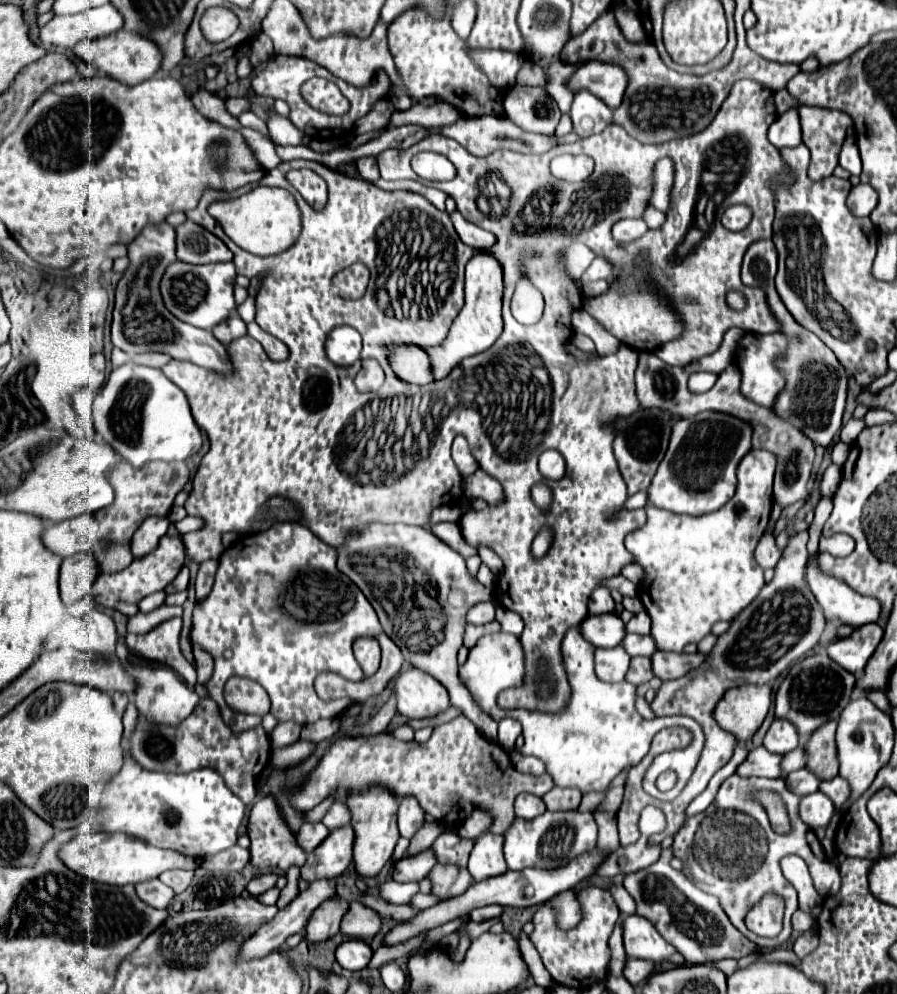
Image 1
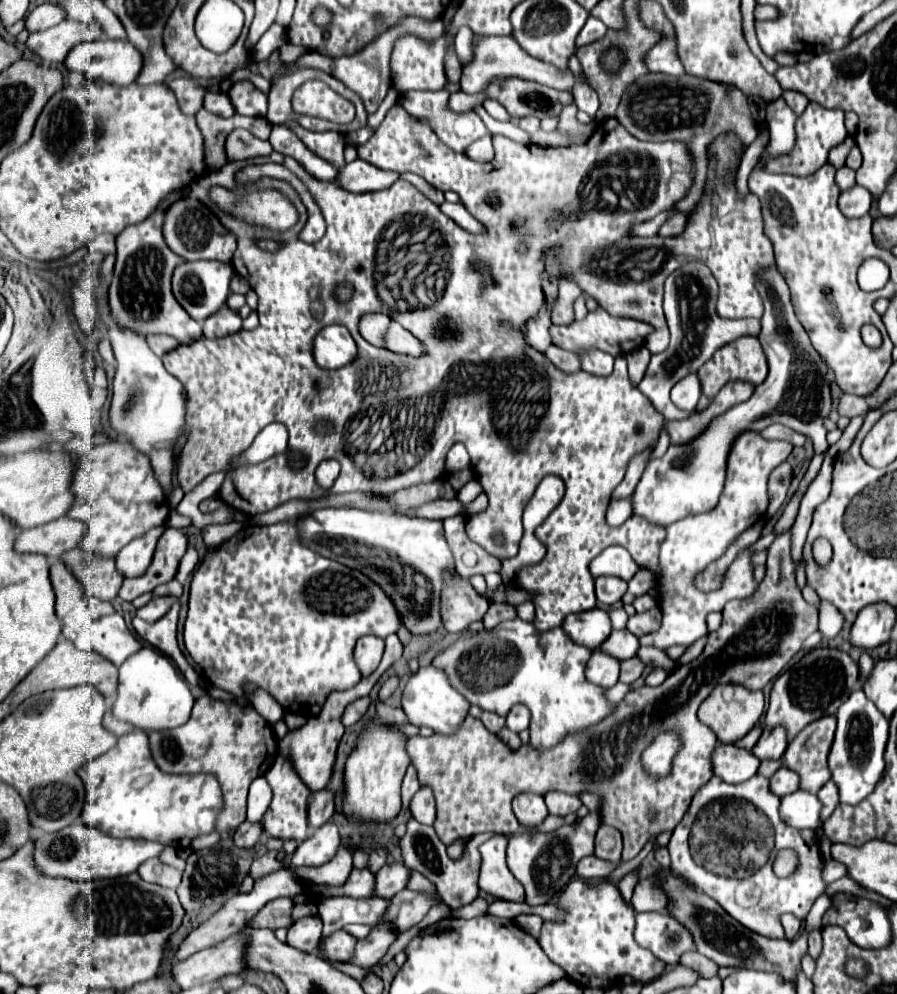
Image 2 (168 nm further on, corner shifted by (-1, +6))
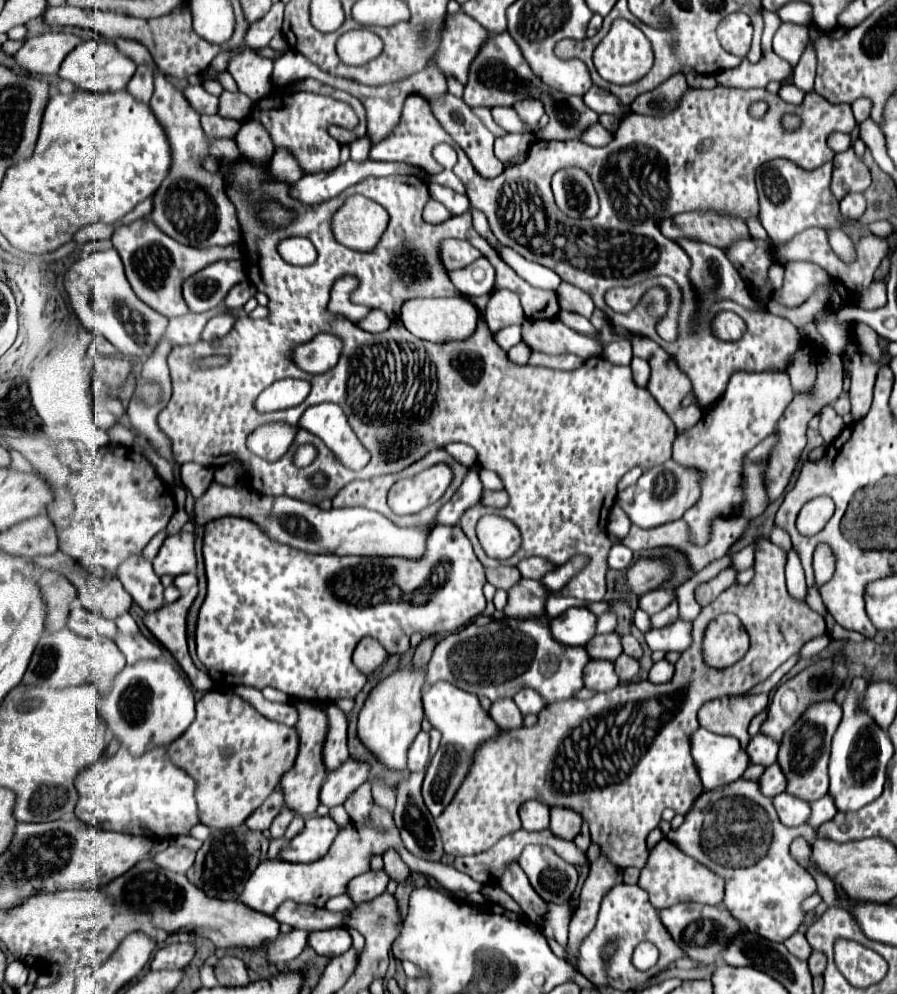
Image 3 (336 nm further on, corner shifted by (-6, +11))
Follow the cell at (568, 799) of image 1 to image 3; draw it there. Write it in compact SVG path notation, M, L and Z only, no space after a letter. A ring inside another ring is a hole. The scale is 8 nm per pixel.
M550 808L550 830L556 836L572 840L582 824L582 816L572 812L572 808Z

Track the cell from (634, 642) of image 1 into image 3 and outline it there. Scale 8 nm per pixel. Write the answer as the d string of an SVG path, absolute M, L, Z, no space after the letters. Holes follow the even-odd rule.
M618 632L598 634L598 636L594 636L594 640L590 640L586 644L586 650L588 650L590 658L596 658L596 660L612 660L614 662L624 652L620 640L622 640L622 634L618 634Z

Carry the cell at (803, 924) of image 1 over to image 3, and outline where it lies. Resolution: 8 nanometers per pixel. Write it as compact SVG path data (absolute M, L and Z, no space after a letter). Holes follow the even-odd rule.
M794 932L794 934L784 942L784 946L786 946L794 956L798 956L798 958L808 958L810 952L812 952L812 948L810 948L810 944L808 944L808 940L806 940L806 936L804 936L802 932Z

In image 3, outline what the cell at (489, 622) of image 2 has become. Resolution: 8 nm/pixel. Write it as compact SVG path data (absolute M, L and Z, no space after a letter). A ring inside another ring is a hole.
M522 578L516 586L508 590L508 604L502 610L504 616L538 616L544 614L544 602L548 592L544 592L538 580Z

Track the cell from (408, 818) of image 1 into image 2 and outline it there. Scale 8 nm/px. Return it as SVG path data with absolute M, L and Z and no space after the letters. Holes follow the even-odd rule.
M413 765L407 767L407 773L405 773L405 779L403 779L403 807L407 807L411 803L411 797L417 793L419 789L419 781L417 781L417 771Z

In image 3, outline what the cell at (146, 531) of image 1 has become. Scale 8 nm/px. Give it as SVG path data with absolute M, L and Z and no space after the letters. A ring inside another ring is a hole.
M142 554L128 556L128 560L124 560L120 568L116 568L116 576L142 610L150 612L164 604L164 588L160 584L160 578L154 574L152 562Z

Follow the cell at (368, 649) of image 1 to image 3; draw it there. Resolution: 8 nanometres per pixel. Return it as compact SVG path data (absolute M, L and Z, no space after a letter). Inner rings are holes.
M366 636L364 640L358 642L354 650L354 664L362 674L370 676L384 662L386 656L388 656L386 648L378 640L372 640L370 636Z

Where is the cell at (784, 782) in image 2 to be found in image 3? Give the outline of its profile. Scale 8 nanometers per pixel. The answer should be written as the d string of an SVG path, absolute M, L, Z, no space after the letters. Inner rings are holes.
M778 764L768 766L766 772L762 774L762 778L758 782L760 782L760 792L764 792L764 796L770 796L770 798L774 798L776 794L784 792L786 784L788 784L784 780L784 772L780 772Z

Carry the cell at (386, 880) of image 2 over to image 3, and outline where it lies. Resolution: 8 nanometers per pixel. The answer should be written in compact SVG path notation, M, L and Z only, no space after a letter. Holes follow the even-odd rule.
M370 870L364 872L360 876L356 876L350 884L348 884L348 896L354 900L354 904L362 904L368 902L376 896L380 896L382 892L386 892L386 886L390 882L390 876L386 874L386 870Z

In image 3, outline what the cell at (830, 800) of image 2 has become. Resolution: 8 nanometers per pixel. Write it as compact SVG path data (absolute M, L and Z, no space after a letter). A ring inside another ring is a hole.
M826 794L826 796L822 796L820 800L812 802L812 816L810 816L808 824L810 824L812 828L820 828L824 822L832 820L836 812L838 812L838 810L836 810L836 804L832 804L832 796Z

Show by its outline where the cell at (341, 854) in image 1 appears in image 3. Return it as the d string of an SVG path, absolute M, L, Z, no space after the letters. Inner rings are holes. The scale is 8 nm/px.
M314 816L310 820L306 820L304 830L290 840L288 848L284 848L280 852L280 858L286 862L314 862L320 860L322 856L326 856L328 848L332 846L332 842L336 840L338 834L338 824L326 816Z

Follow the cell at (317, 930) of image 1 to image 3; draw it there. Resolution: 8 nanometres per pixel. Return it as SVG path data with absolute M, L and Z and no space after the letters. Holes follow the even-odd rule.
M294 928L294 930L288 932L288 934L280 934L280 936L268 946L268 960L270 960L272 964L294 960L294 958L300 956L302 950L308 946L308 936L310 936L310 932L308 932L308 930L300 930L300 928Z

